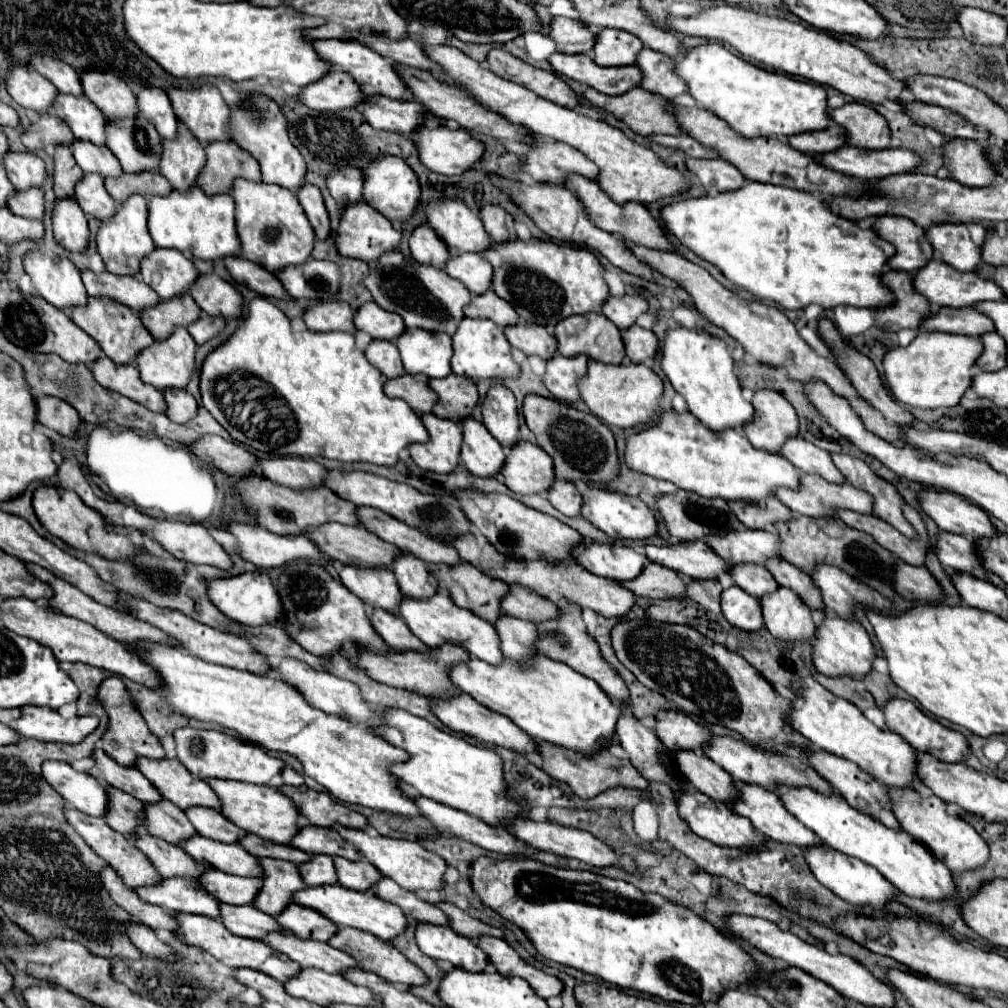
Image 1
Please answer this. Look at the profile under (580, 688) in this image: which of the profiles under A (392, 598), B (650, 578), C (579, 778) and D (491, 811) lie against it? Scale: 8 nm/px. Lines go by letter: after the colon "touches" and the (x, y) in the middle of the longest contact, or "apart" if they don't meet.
A: apart
B: apart
C: touches (571, 749)
D: apart

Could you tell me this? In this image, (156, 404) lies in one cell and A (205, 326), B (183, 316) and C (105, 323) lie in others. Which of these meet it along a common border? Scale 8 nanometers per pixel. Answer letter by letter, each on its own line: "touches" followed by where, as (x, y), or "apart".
A: apart
B: apart
C: touches (118, 363)

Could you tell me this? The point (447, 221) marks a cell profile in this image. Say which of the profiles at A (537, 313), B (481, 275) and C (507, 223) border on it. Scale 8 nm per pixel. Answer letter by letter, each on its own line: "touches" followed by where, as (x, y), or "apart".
A: touches (488, 249)
B: touches (469, 252)
C: touches (485, 229)

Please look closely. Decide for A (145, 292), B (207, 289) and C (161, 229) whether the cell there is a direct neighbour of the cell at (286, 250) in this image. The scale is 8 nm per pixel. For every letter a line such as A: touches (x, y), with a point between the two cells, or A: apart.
A: apart
B: apart
C: touches (235, 224)

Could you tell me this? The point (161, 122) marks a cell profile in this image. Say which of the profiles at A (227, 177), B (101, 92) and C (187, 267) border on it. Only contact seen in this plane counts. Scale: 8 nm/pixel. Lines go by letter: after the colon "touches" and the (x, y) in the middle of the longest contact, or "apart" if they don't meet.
A: apart
B: touches (138, 105)
C: apart

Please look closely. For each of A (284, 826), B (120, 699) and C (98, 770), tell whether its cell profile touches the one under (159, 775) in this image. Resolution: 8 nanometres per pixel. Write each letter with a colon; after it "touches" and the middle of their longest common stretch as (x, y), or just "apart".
A: touches (215, 793)
B: touches (147, 757)
C: touches (149, 781)

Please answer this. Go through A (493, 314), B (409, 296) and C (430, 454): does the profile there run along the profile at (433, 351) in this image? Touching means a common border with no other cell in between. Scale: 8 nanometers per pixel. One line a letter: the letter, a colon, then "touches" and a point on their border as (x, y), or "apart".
A: apart
B: touches (430, 330)
C: apart

